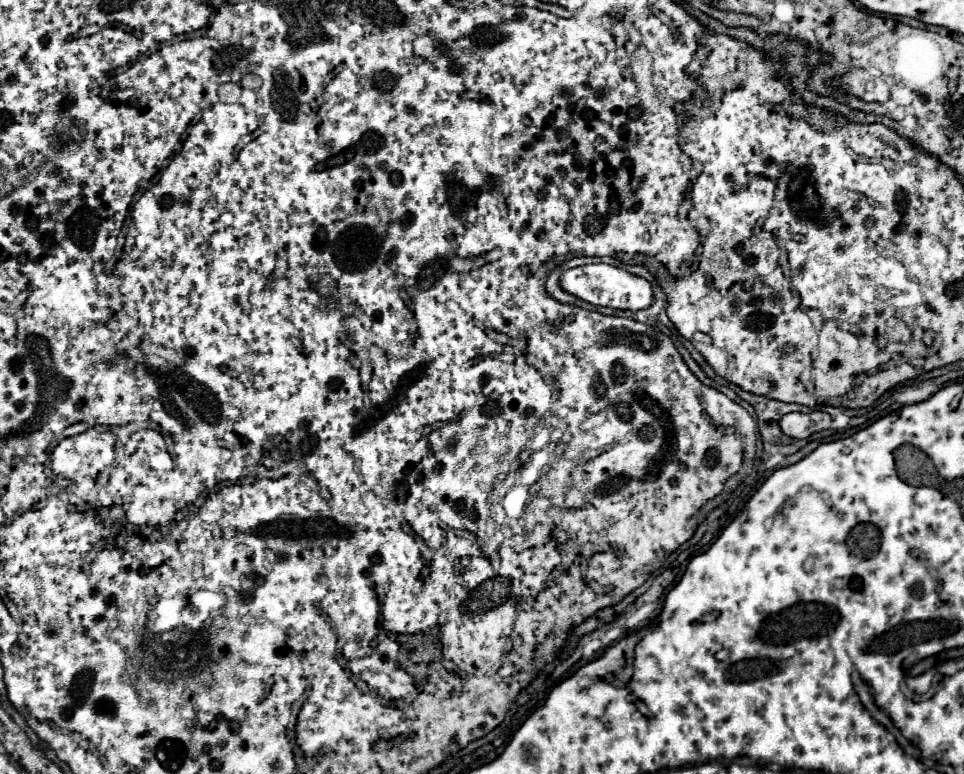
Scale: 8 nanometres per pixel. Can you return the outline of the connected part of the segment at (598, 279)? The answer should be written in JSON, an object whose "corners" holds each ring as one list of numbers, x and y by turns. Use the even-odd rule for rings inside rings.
{"corners":[[590,264,566,270,562,274,562,288,594,306,610,306,620,310,642,310,654,302,652,284,646,278,608,264]]}

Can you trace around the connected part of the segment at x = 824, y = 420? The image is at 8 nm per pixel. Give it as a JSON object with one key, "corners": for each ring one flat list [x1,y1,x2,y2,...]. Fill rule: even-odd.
{"corners":[[814,410,814,412,808,412,808,414,790,412,790,414,782,416,782,420,780,420,782,432,790,438,808,438,814,432,830,428,830,424,832,424,830,414,826,414,822,410]]}

